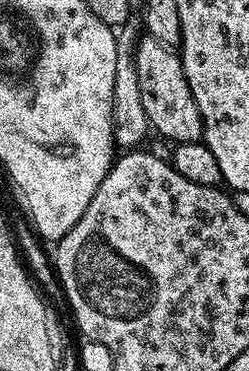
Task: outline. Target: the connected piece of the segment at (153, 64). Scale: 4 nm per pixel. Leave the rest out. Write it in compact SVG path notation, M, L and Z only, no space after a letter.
M141 37L133 48L133 60L135 77L139 79L139 101L143 103L143 113L147 115L150 128L154 132L158 131L163 138L170 139L170 144L173 145L193 145L196 139L198 142L202 138L201 118L195 99L191 97L191 87L187 85L187 77L183 73L180 54L174 48L165 47L159 41Z

